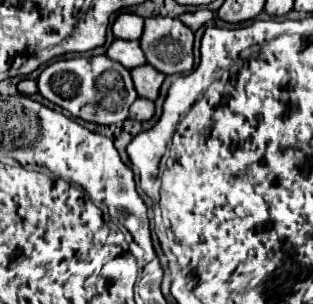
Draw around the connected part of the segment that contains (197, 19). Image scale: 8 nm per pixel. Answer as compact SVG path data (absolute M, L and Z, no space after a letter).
M199 9L199 11L193 11L193 13L183 13L179 19L191 29L191 31L197 31L199 27L203 27L205 23L213 21L213 13L209 9Z

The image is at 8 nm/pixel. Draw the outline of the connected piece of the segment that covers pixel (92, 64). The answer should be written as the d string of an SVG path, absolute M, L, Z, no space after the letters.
M107 55L55 61L53 65L45 67L45 71L37 79L37 85L39 93L45 99L69 111L73 117L99 125L113 125L125 121L129 117L129 107L139 97L131 81L131 71L125 69L121 63L109 59Z

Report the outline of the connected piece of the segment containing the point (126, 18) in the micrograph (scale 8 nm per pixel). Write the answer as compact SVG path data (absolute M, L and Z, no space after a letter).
M131 13L119 15L117 21L113 23L113 33L115 33L117 39L125 39L125 41L141 39L141 35L143 35L143 17L131 15Z

